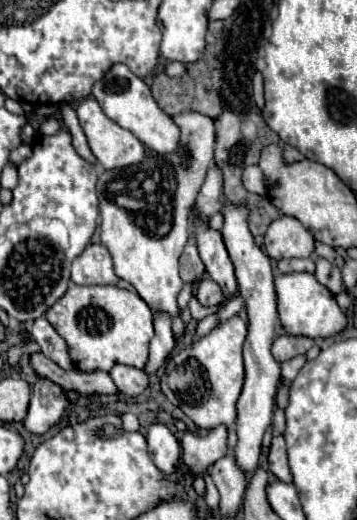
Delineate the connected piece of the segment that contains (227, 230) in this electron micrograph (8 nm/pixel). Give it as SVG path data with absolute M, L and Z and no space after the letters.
M225 203L221 209L225 215L225 225L221 229L229 257L235 265L235 277L239 283L239 293L245 301L249 325L247 325L247 337L243 345L243 363L245 363L245 385L241 391L241 397L237 401L237 463L241 463L241 469L251 475L257 467L257 459L261 455L261 439L265 429L271 425L273 407L275 407L275 395L277 385L281 381L281 367L271 355L271 345L275 339L275 323L279 323L277 317L277 297L275 297L275 285L273 285L273 271L269 257L261 251L261 247L255 245L253 235L247 227L247 209L235 207L231 203Z

